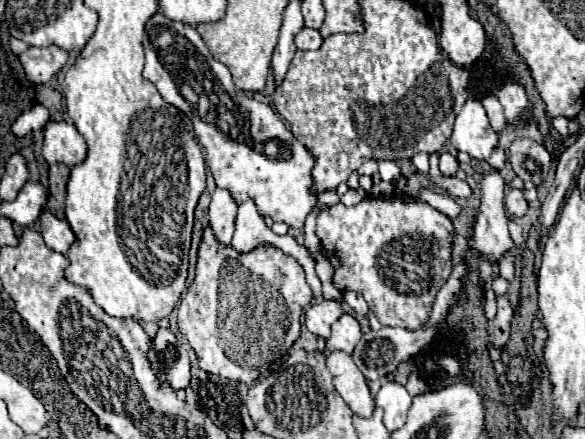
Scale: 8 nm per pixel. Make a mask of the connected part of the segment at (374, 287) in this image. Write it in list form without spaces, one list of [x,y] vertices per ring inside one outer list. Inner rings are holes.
[[[366,197],[354,207],[344,207],[342,203],[338,203],[336,207],[324,209],[318,215],[316,235],[322,243],[326,257],[330,261],[334,259],[334,267],[338,275],[334,277],[336,289],[340,291],[352,289],[360,293],[382,325],[418,331],[428,325],[436,293],[446,283],[452,271],[450,227],[452,223],[444,213],[432,209],[428,203],[420,199],[418,201],[398,201],[396,197],[388,197],[388,199]]]

